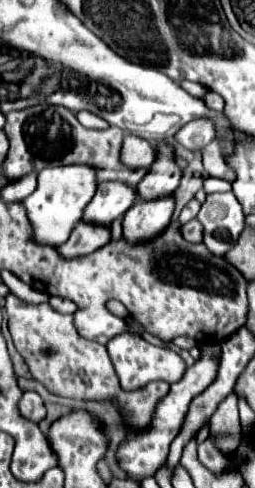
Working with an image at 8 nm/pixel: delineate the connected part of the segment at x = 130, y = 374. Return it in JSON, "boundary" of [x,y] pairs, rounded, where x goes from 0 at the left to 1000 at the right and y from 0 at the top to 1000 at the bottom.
{"boundary":[[[475,684],[451,689],[427,705],[420,705],[427,730],[451,746],[459,770],[467,775],[471,791],[490,801],[518,801],[569,791],[600,779],[647,779],[647,783],[702,783],[733,758],[718,734],[678,721],[671,713],[624,713],[600,709],[584,701],[569,701],[561,693],[529,689],[529,684]]]}

